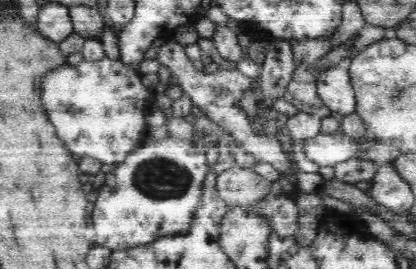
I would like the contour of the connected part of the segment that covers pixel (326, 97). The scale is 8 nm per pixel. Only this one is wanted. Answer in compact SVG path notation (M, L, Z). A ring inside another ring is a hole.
M342 59L334 68L319 73L316 80L322 103L333 113L348 115L356 111L355 91L349 77L351 59Z

